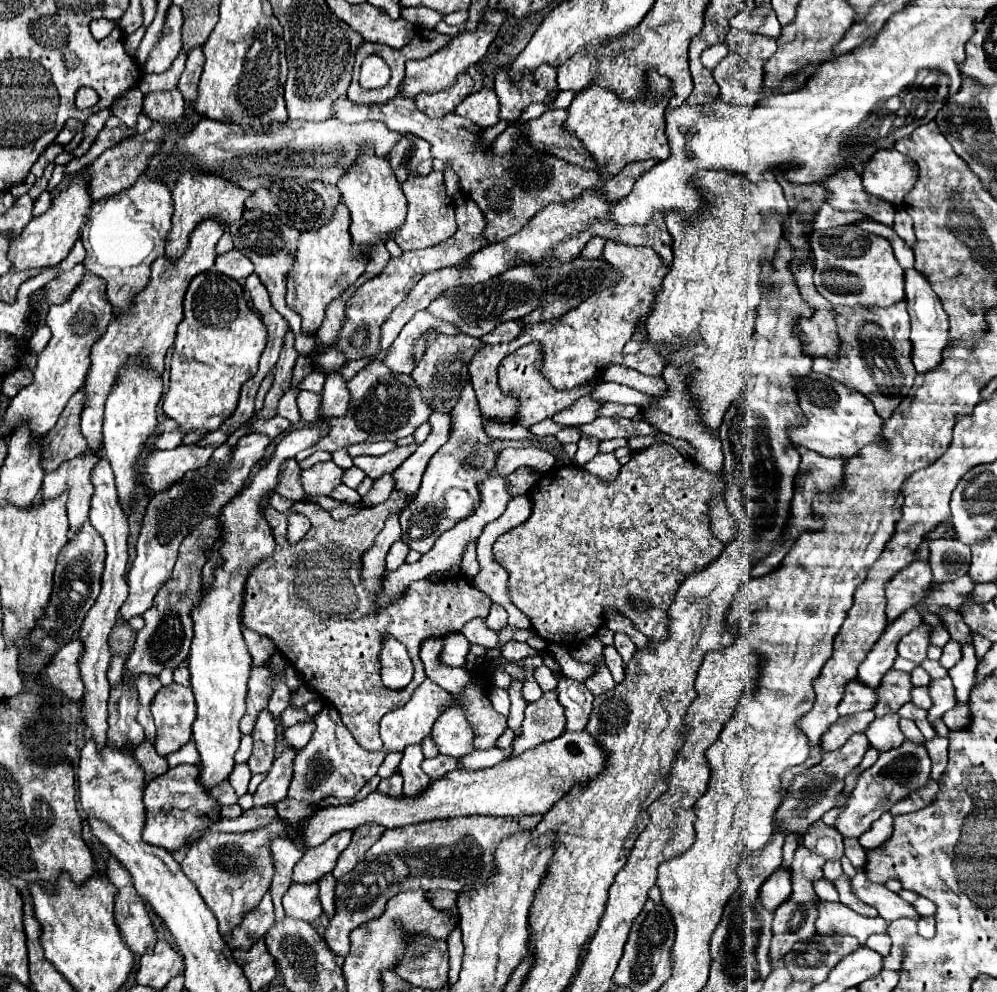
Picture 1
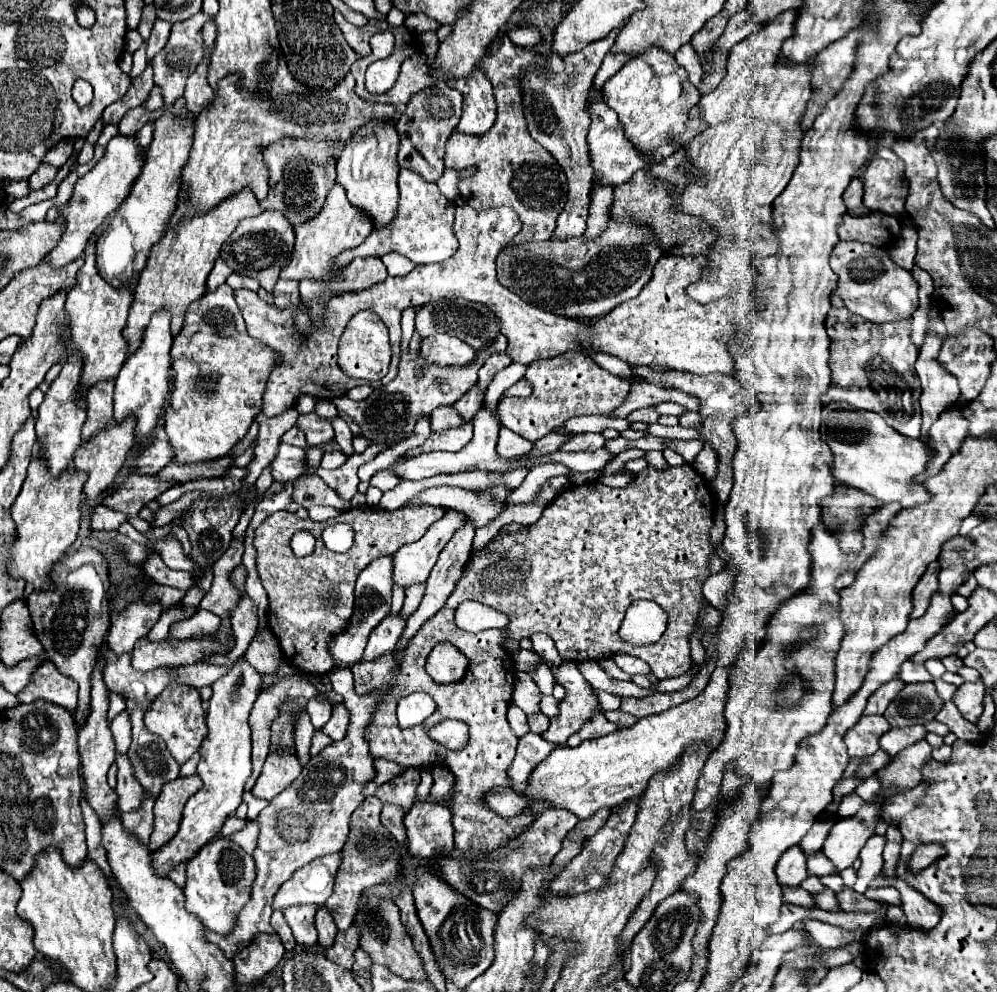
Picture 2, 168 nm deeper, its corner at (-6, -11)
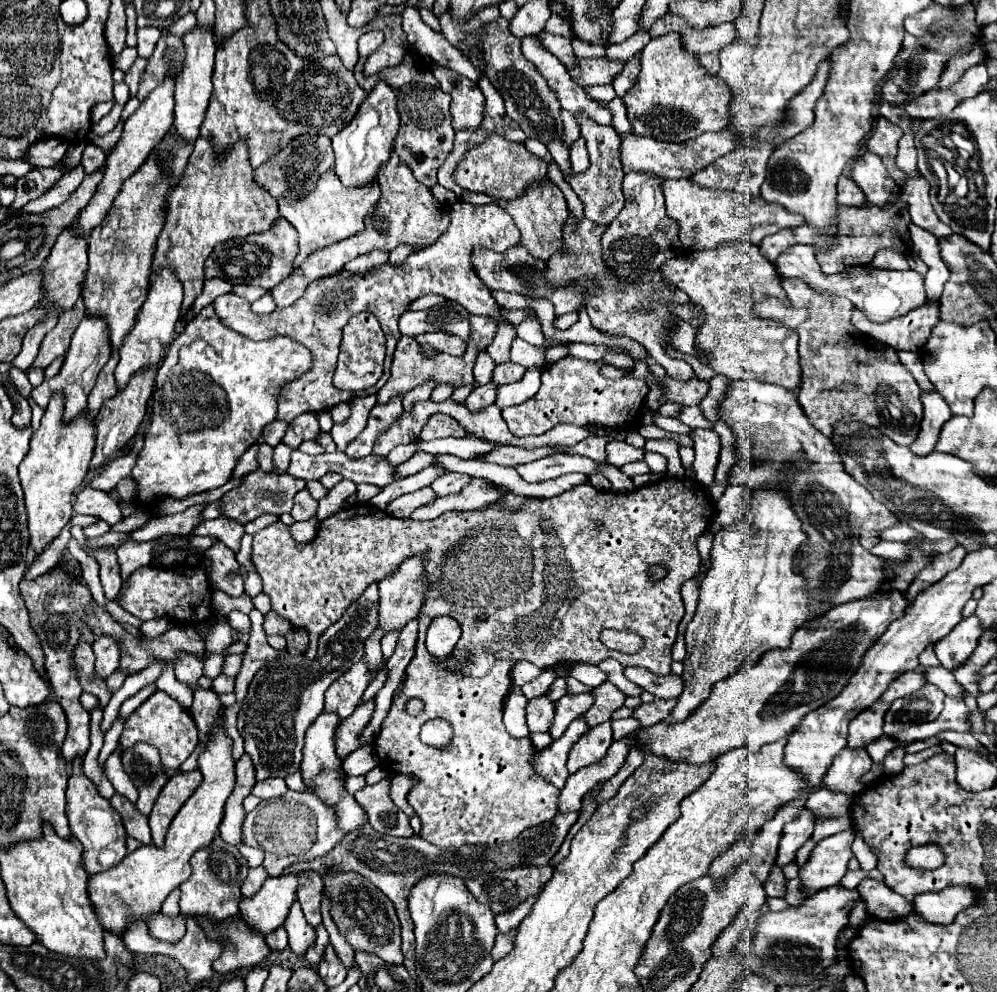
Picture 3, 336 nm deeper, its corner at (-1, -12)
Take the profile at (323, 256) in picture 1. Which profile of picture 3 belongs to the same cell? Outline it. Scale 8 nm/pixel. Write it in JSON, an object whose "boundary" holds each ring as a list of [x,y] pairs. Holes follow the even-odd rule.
{"boundary":[[[331,168],[319,178],[315,190],[309,192],[307,196],[285,196],[285,200],[279,200],[281,216],[287,222],[291,222],[291,226],[299,234],[299,254],[295,258],[295,266],[303,264],[313,250],[353,236],[355,232],[361,232],[365,228],[363,220],[367,214],[373,212],[379,196],[381,196],[379,182],[369,184],[365,188],[345,188]]]}

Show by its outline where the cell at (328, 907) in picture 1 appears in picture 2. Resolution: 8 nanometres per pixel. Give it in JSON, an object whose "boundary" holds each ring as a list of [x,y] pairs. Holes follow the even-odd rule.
{"boundary":[[[320,907],[316,913],[316,929],[318,929],[318,943],[322,947],[330,947],[336,937],[336,923],[332,913],[326,907]]]}

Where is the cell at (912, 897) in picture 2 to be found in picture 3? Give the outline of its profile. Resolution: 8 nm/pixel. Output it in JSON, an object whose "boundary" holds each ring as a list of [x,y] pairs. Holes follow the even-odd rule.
{"boundary":[[[949,886],[941,892],[925,892],[915,898],[915,910],[933,924],[951,924],[957,912],[977,904],[979,892],[973,888]]]}

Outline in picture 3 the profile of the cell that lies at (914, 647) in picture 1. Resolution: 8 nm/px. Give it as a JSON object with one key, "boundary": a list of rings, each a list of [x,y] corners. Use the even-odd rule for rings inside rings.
{"boundary":[[[977,616],[963,618],[945,638],[941,638],[935,644],[937,658],[945,670],[957,668],[957,664],[963,664],[973,654],[973,648],[977,648],[977,640],[981,638],[981,624]]]}

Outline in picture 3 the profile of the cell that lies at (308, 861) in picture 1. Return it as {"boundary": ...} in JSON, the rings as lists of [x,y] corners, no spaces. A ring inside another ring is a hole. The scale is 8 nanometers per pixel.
{"boundary":[[[297,874],[267,878],[259,892],[249,898],[241,898],[239,914],[243,922],[253,928],[253,932],[261,932],[263,936],[283,926],[291,904],[295,902],[297,890]]]}

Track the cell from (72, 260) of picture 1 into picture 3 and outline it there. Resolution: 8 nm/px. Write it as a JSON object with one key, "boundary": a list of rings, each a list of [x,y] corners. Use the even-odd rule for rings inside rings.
{"boundary":[[[75,224],[69,226],[65,232],[61,232],[57,244],[53,246],[49,258],[43,264],[43,272],[45,272],[45,280],[43,280],[45,300],[53,300],[59,312],[73,308],[77,298],[81,296],[81,280],[85,280],[85,272],[87,272],[87,238],[75,234]]]}

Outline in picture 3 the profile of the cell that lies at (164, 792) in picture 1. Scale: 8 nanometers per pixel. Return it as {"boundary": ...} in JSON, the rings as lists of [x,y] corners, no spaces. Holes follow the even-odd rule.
{"boundary":[[[199,770],[175,772],[173,778],[167,780],[149,816],[149,826],[151,826],[155,846],[159,848],[163,846],[171,820],[175,818],[179,808],[187,802],[187,798],[195,792],[195,788],[201,784],[201,780],[203,780],[203,774]]]}

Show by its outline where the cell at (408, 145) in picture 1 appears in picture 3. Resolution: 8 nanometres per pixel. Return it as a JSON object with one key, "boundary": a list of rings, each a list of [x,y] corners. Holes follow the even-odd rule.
{"boundary":[[[425,82],[405,84],[405,88],[397,90],[397,112],[401,116],[401,126],[393,142],[393,150],[411,168],[413,176],[427,188],[433,188],[437,184],[437,170],[447,154],[453,150],[455,130],[451,126],[449,102],[449,94]]]}

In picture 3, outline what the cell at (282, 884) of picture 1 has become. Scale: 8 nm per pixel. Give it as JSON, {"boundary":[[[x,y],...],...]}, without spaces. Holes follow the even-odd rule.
{"boundary":[[[277,928],[275,932],[267,934],[265,942],[269,944],[271,950],[283,950],[283,948],[287,948],[287,932],[285,932],[285,928]]]}

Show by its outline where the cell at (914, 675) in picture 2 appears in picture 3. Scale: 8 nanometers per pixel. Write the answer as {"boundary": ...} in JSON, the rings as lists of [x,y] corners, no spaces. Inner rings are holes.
{"boundary":[[[941,666],[927,668],[927,682],[941,688],[949,698],[965,698],[965,690],[961,688],[961,684],[957,684],[957,680],[953,680],[953,672]]]}

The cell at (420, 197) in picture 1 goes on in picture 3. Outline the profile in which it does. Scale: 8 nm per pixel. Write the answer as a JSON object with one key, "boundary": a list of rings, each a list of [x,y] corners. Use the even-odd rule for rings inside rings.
{"boundary":[[[395,150],[391,152],[391,158],[385,164],[381,164],[379,184],[381,184],[383,194],[381,194],[381,200],[377,202],[377,210],[373,212],[373,218],[365,218],[365,230],[361,230],[345,240],[339,240],[337,244],[329,244],[325,248],[319,248],[317,252],[311,252],[307,256],[305,264],[295,268],[291,272],[291,276],[287,276],[281,284],[277,284],[271,290],[271,296],[277,304],[277,308],[291,306],[305,292],[307,284],[343,270],[343,266],[349,260],[353,260],[361,254],[367,254],[371,250],[391,252],[399,244],[409,244],[409,246],[419,246],[419,248],[429,246],[429,244],[437,242],[437,238],[447,230],[447,226],[450,224],[448,205],[435,202],[431,192],[415,180],[409,166],[395,156]]]}

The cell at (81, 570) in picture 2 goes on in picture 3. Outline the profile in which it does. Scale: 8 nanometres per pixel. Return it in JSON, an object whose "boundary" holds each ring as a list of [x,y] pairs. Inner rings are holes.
{"boundary":[[[59,566],[53,568],[51,572],[39,576],[37,580],[21,580],[19,584],[19,594],[25,602],[25,608],[29,612],[31,618],[31,628],[35,630],[43,654],[45,654],[45,670],[47,670],[47,678],[51,682],[55,700],[63,706],[65,716],[67,716],[67,736],[65,742],[61,746],[61,754],[65,758],[65,762],[71,766],[73,760],[77,756],[85,756],[87,748],[89,748],[89,712],[79,704],[79,696],[81,696],[81,684],[75,678],[75,670],[73,670],[73,648],[77,644],[77,640],[81,638],[77,626],[75,626],[75,618],[83,618],[85,620],[85,604],[91,602],[91,592],[87,590],[87,586],[83,584],[73,584],[69,580],[69,572],[67,566]]]}

